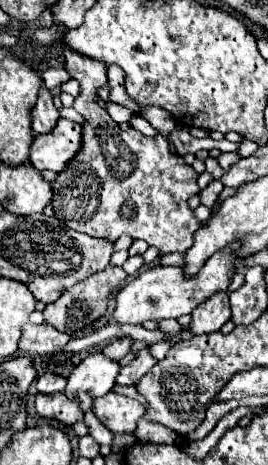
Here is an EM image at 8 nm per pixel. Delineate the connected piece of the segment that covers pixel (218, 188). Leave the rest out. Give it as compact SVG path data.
M214 180L208 188L204 188L202 192L200 192L200 200L202 200L202 204L204 206L208 206L208 208L212 208L214 206L214 202L218 200L218 194L222 192L222 182L220 180Z

